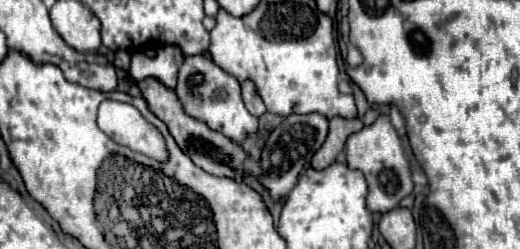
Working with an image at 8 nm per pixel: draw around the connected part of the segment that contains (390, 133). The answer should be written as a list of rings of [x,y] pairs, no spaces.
[[[379,115],[375,119],[375,123],[349,135],[349,139],[345,143],[345,155],[347,155],[347,165],[363,171],[363,175],[367,177],[367,185],[369,185],[367,207],[373,213],[387,213],[387,211],[395,209],[399,205],[399,201],[413,191],[411,169],[403,155],[401,139],[399,139],[397,131],[393,129],[387,115]]]

